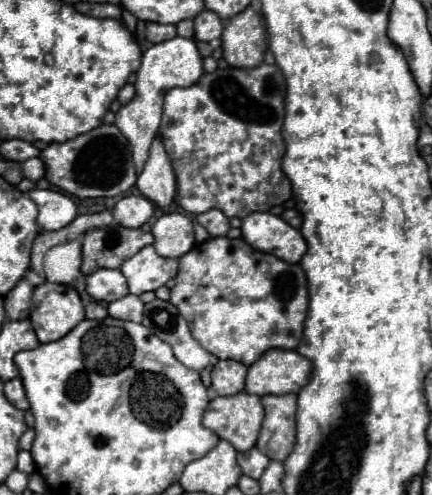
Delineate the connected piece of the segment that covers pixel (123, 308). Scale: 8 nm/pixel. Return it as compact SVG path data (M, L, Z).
M127 295L123 299L117 299L107 305L107 311L115 319L127 319L139 323L143 319L143 303L137 295Z

